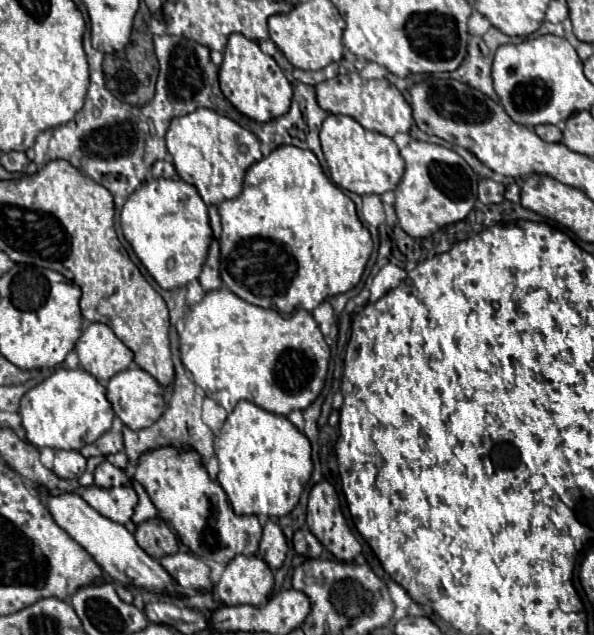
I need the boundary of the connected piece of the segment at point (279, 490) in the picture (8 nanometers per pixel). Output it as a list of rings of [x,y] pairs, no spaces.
[[[240,400],[236,408],[228,414],[222,430],[216,435],[214,441],[215,454],[211,457],[217,459],[218,468],[209,468],[208,474],[222,484],[224,492],[228,494],[236,514],[256,514],[256,516],[286,516],[298,504],[300,494],[310,480],[312,474],[312,448],[310,440],[286,418],[272,414],[254,402]]]

